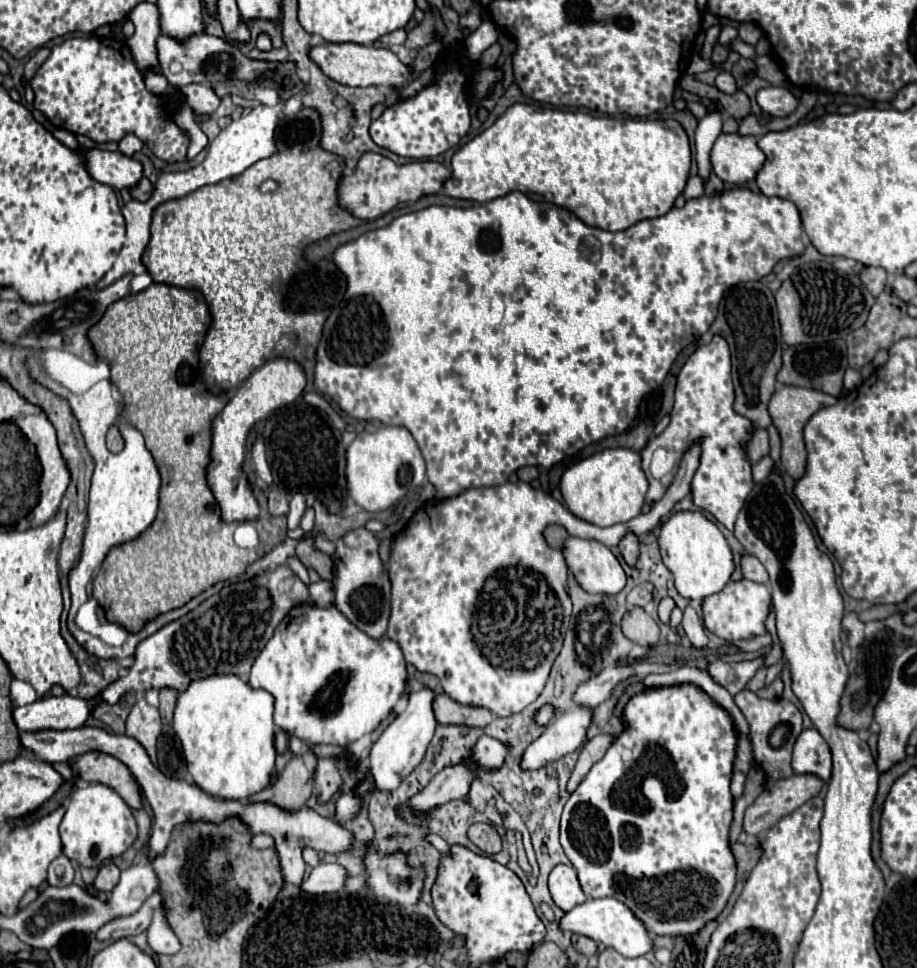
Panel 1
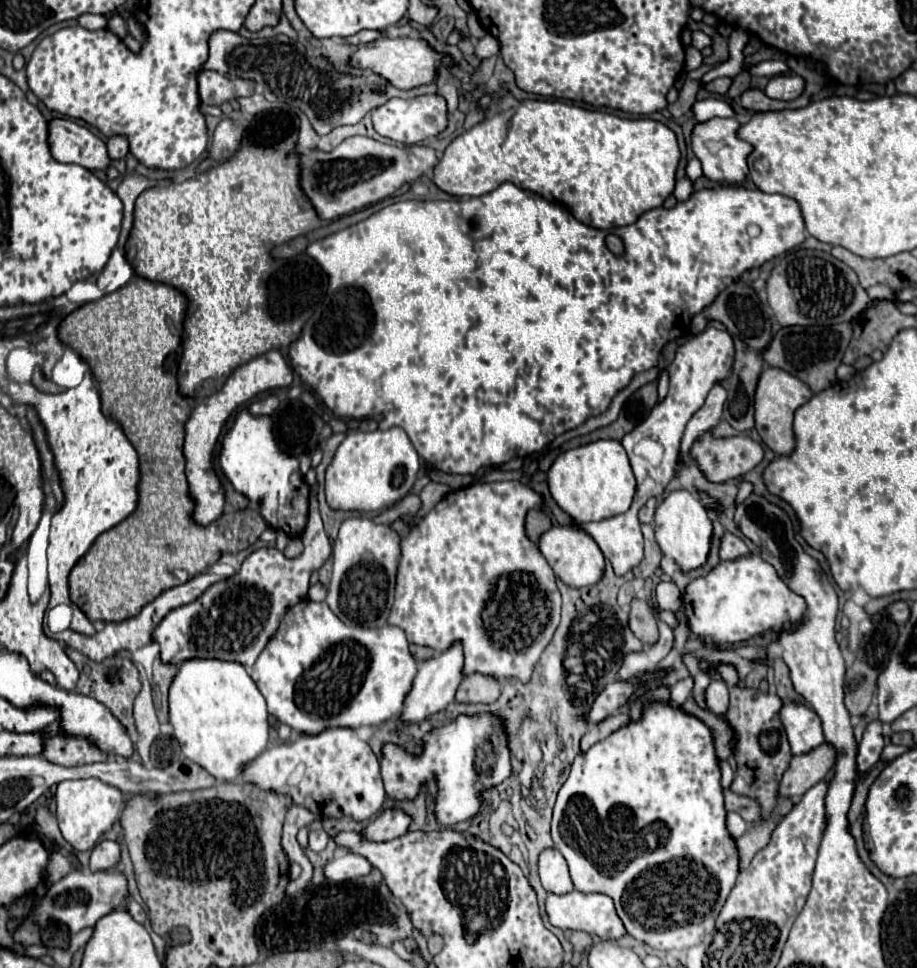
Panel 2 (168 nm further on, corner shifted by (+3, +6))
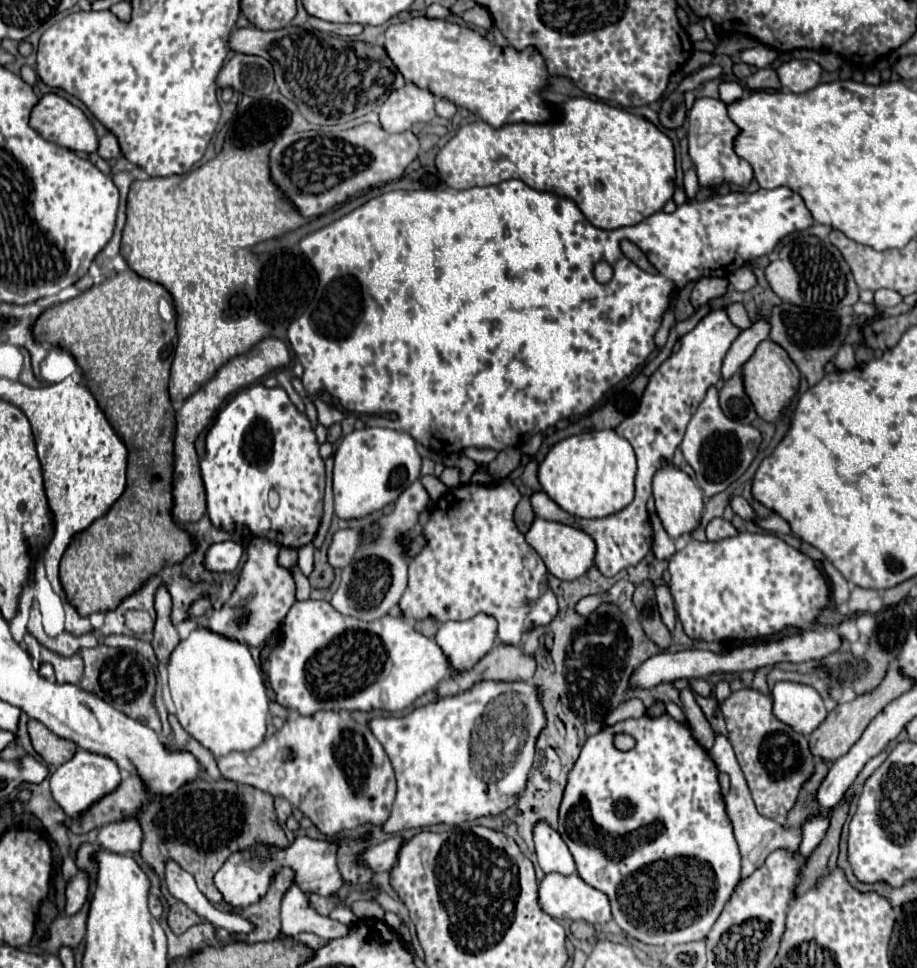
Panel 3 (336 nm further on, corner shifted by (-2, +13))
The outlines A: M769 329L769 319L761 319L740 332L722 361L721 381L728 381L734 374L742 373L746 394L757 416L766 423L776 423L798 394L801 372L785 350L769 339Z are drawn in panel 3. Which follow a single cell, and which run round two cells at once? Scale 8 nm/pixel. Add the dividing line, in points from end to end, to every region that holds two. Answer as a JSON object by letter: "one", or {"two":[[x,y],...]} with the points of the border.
{"A":{"two":[[768,339],[766,338],[755,349],[740,371]]}}

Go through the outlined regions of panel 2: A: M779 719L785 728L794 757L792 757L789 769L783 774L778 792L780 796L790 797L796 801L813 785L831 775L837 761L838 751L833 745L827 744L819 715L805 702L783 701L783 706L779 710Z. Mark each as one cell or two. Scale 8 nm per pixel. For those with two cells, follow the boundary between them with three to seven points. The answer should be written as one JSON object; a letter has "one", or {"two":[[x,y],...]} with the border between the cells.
{"A":{"two":[[824,741],[817,747],[794,756]]}}

